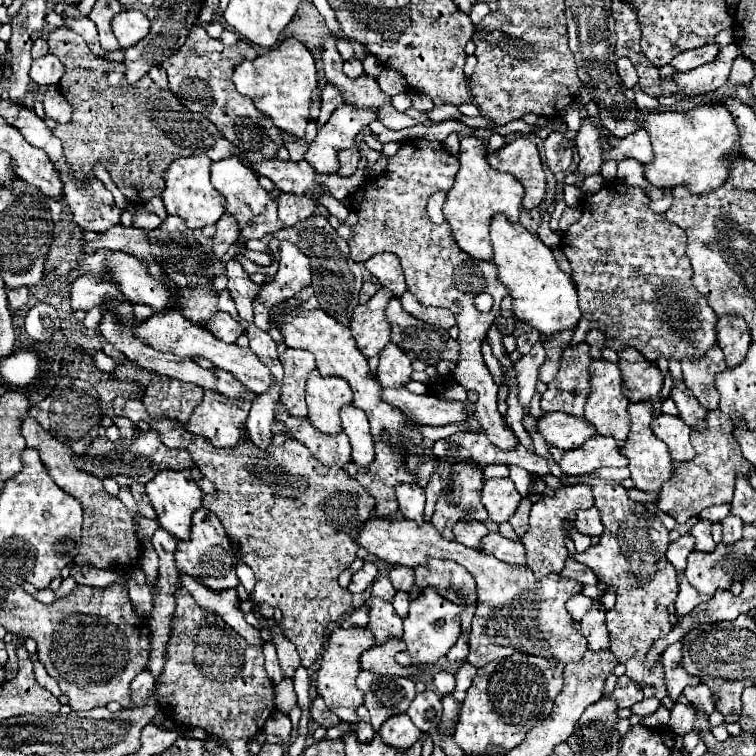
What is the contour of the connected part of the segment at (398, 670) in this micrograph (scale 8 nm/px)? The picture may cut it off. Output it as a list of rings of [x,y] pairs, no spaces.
[[[387,639],[383,645],[371,647],[361,655],[361,667],[377,675],[399,675],[399,677],[417,677],[419,667],[401,667],[395,661],[395,653],[403,651],[405,643],[401,639]]]

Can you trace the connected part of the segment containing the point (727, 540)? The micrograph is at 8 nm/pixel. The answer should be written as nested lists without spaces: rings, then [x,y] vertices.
[[[727,515],[727,517],[721,521],[721,525],[723,525],[723,541],[721,541],[721,543],[725,543],[725,545],[733,545],[735,541],[741,539],[743,521],[741,521],[739,517],[735,517],[735,515]]]

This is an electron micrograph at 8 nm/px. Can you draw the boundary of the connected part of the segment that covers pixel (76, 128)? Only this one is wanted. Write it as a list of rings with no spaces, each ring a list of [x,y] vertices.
[[[65,27],[53,29],[49,33],[45,31],[43,39],[47,39],[47,43],[49,43],[49,53],[57,55],[67,69],[79,69],[79,85],[63,85],[63,83],[59,85],[73,109],[73,117],[67,125],[57,125],[53,129],[53,133],[63,141],[63,153],[65,153],[67,161],[71,163],[73,173],[79,183],[85,177],[93,175],[93,163],[101,163],[109,171],[113,183],[121,189],[121,193],[131,203],[143,205],[151,197],[161,195],[161,187],[165,187],[163,175],[173,159],[181,159],[181,157],[189,157],[189,155],[207,155],[211,161],[219,161],[219,159],[225,159],[231,155],[239,155],[237,147],[233,143],[225,141],[225,137],[217,131],[217,127],[209,119],[191,113],[187,107],[181,105],[181,101],[171,91],[159,89],[151,81],[149,75],[141,77],[133,85],[127,85],[125,83],[125,67],[121,63],[93,55],[89,51],[87,43],[81,39],[81,35],[69,31]]]

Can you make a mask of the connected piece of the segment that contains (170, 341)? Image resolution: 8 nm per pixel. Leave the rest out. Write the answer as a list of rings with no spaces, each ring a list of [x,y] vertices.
[[[169,311],[165,315],[155,313],[145,323],[141,323],[141,327],[133,329],[133,333],[157,351],[171,351],[179,357],[191,357],[191,359],[201,355],[201,357],[209,359],[215,367],[221,367],[221,369],[233,373],[241,383],[245,383],[245,387],[249,387],[255,393],[265,393],[275,381],[271,377],[271,371],[267,369],[267,365],[253,353],[251,347],[239,347],[235,343],[233,345],[221,343],[215,335],[209,335],[209,331],[205,331],[205,327],[201,327],[197,323],[191,323],[179,311]]]

